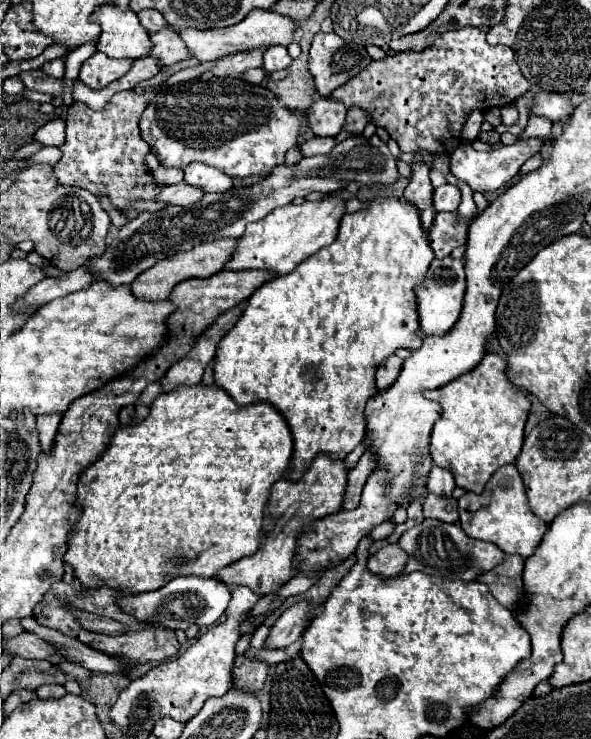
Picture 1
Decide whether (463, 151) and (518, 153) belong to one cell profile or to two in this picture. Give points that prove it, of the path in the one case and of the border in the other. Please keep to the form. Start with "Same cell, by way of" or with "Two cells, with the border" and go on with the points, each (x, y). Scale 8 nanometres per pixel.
Same cell, by way of (465, 162), (492, 164)

